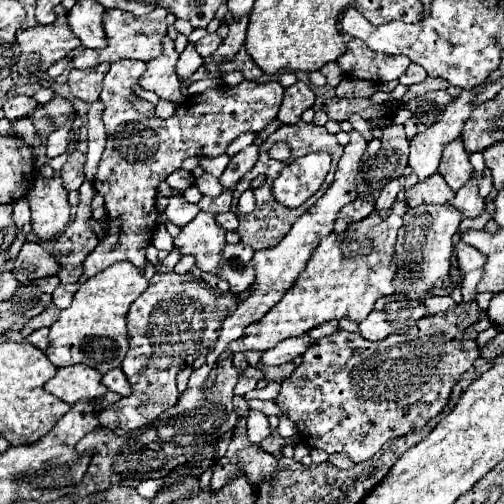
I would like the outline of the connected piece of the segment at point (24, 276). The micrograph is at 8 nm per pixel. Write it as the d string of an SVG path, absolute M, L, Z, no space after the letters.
M25 242L15 258L15 272L19 282L31 282L37 278L55 276L59 272L59 264L37 242Z

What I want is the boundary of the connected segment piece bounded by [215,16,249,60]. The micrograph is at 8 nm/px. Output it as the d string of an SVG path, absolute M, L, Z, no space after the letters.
M243 16L241 20L233 20L233 22L229 24L229 34L227 34L227 38L223 40L223 44L217 48L215 58L231 60L231 58L237 54L237 50L239 50L241 44L245 42L247 22L249 22L249 16Z

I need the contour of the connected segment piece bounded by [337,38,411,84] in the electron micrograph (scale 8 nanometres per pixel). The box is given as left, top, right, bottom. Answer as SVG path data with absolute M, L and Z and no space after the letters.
M351 38L347 42L347 52L337 58L337 64L351 78L383 84L403 76L411 60L405 56L377 54L369 50L369 46L363 40Z

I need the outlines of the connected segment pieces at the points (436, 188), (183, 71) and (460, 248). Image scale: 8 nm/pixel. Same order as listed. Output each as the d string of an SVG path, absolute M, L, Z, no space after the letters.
M441 174L429 176L429 180L417 182L415 186L405 190L405 198L409 206L419 206L419 204L447 204L455 192L447 186Z
M187 44L185 52L179 56L179 62L177 62L177 74L181 80L187 80L199 66L201 66L201 56L197 56L197 50L195 50L195 44Z
M465 242L455 244L453 252L457 256L457 262L459 262L459 268L463 274L477 270L477 268L483 268L483 264L485 264L485 256L479 250L475 250L473 246L467 246Z

